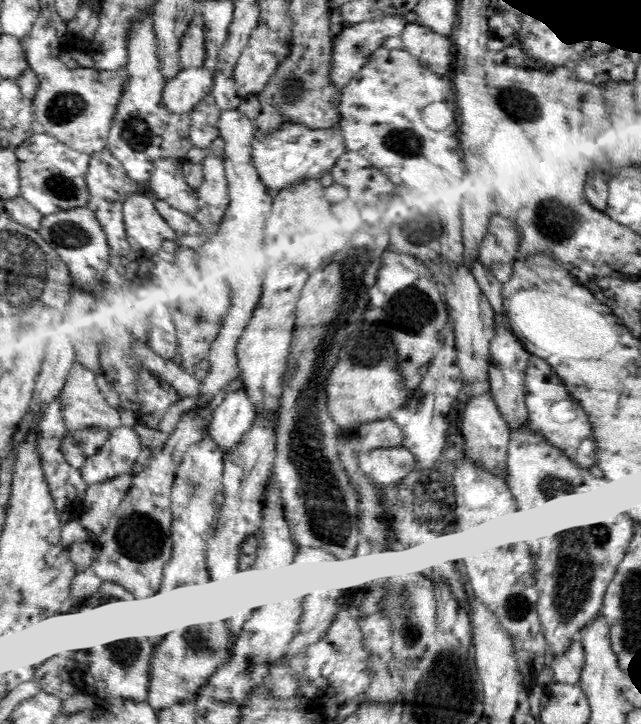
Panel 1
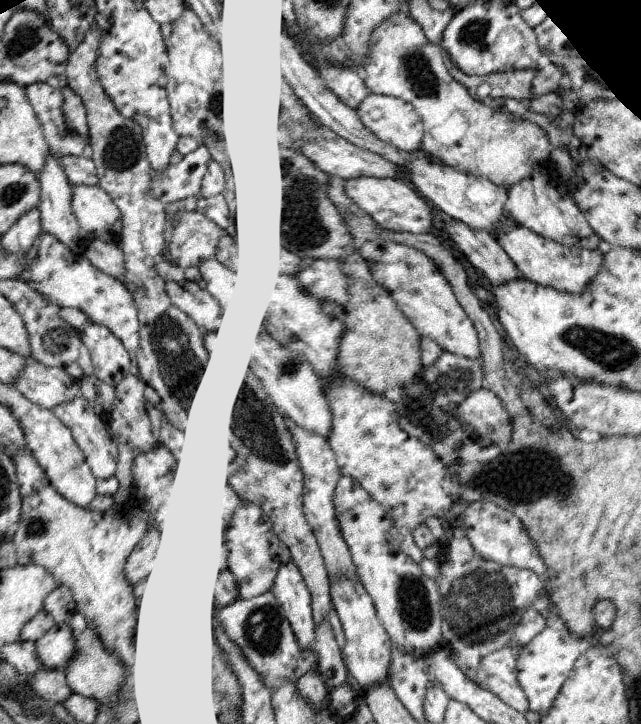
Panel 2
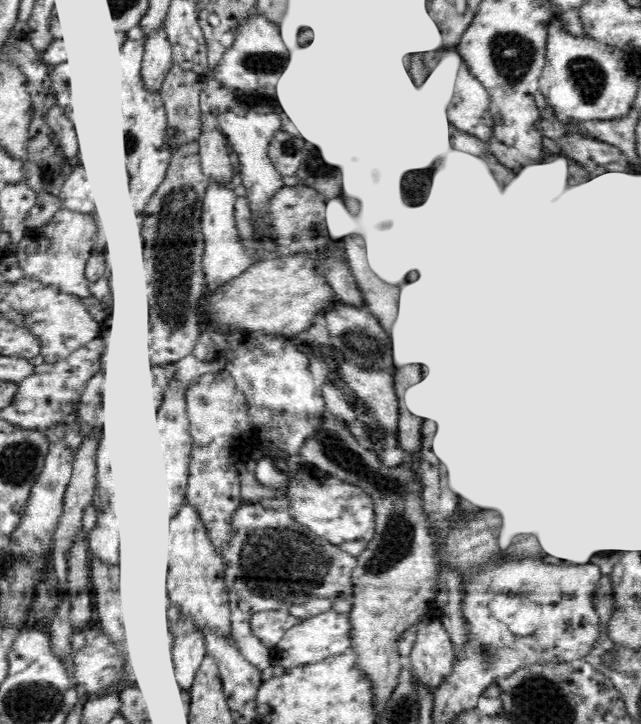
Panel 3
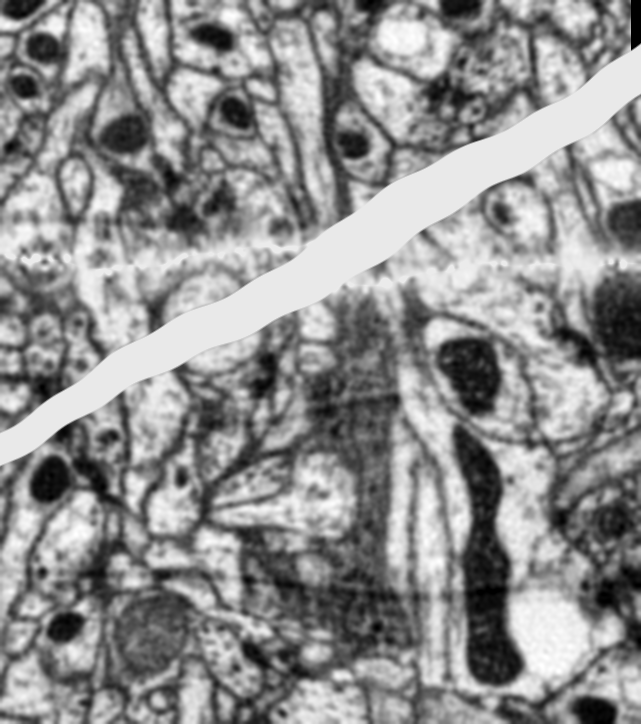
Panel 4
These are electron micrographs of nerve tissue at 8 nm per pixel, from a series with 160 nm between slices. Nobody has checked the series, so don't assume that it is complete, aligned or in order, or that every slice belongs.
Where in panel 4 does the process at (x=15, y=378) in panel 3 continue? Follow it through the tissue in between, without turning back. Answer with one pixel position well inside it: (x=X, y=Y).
(x=6, y=331)

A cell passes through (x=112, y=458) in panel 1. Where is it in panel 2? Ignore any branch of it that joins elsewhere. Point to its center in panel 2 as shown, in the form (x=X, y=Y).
(x=291, y=586)

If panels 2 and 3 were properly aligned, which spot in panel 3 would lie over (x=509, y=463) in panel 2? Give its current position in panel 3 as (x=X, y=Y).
(x=397, y=473)

